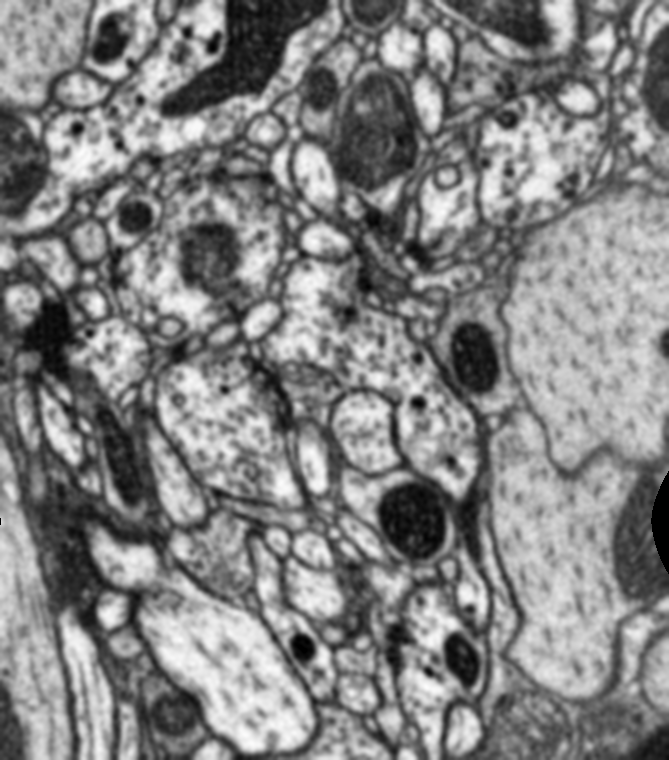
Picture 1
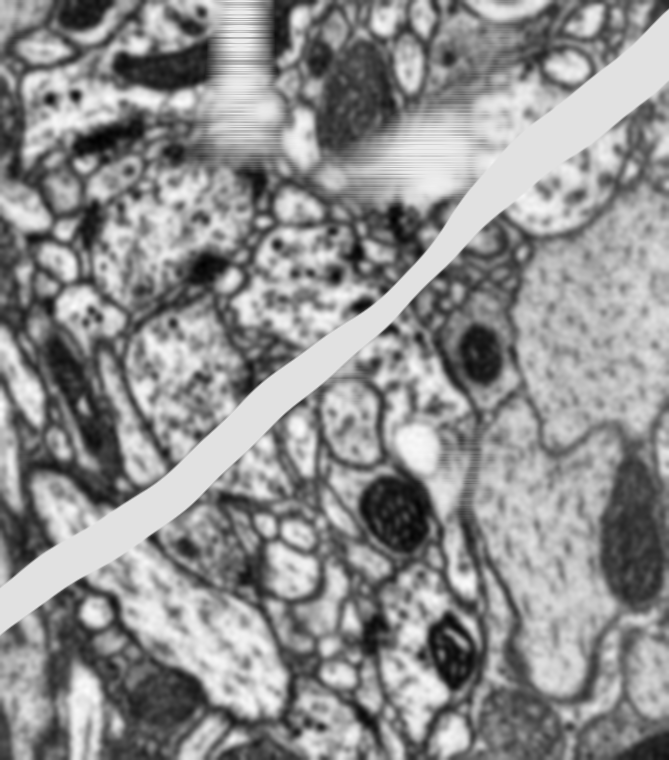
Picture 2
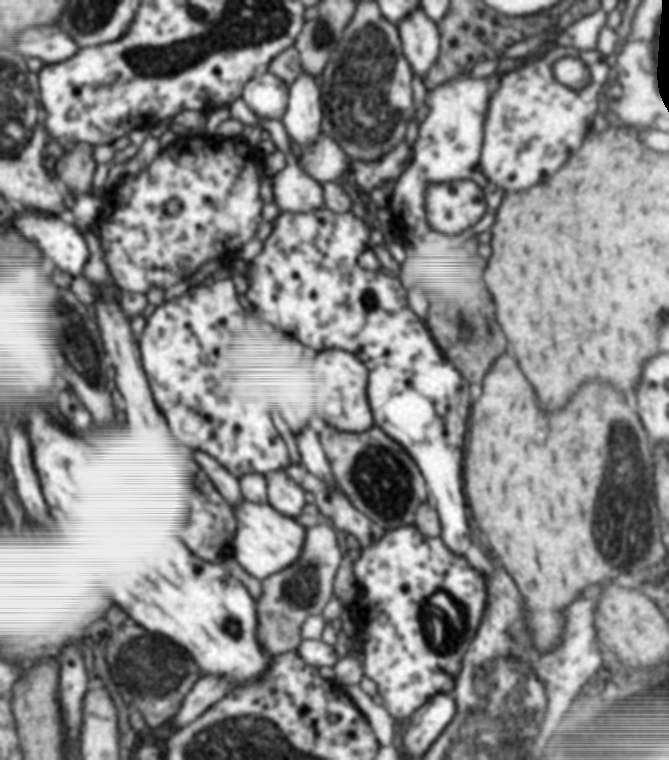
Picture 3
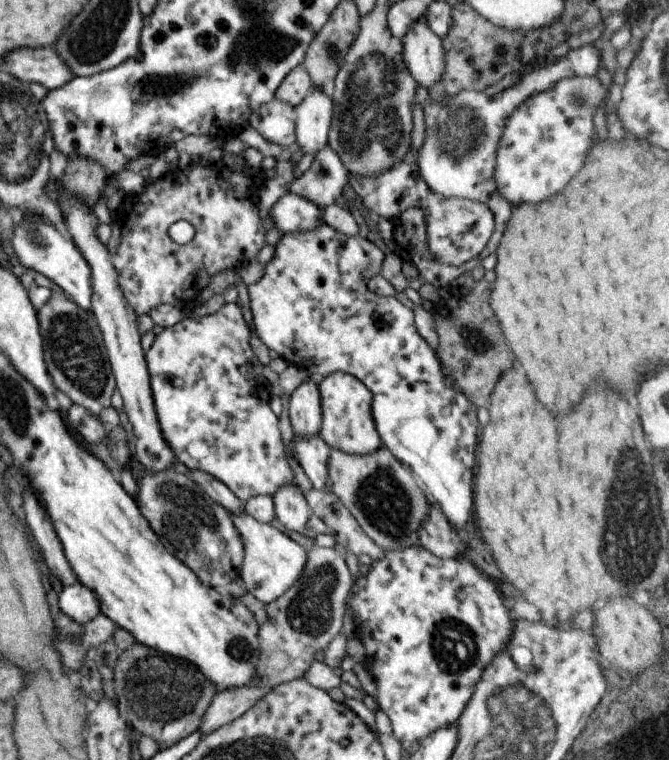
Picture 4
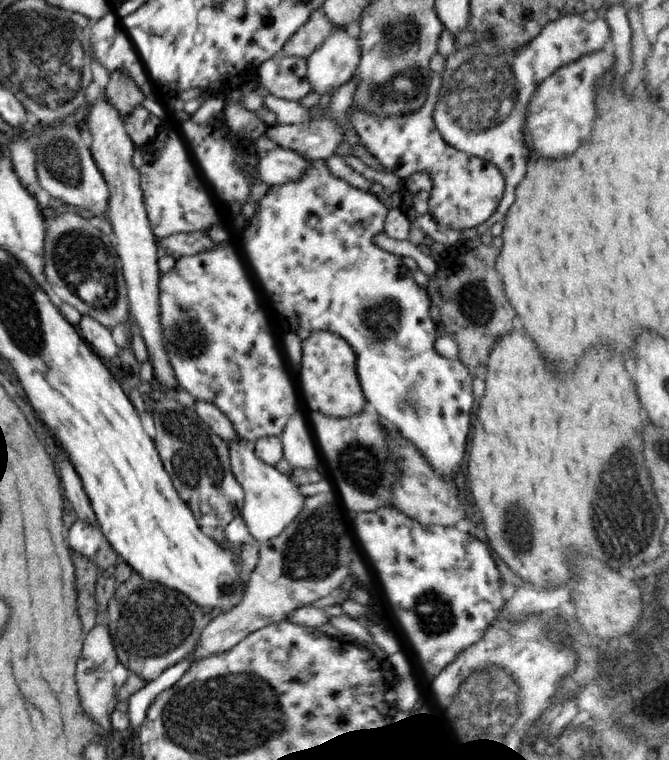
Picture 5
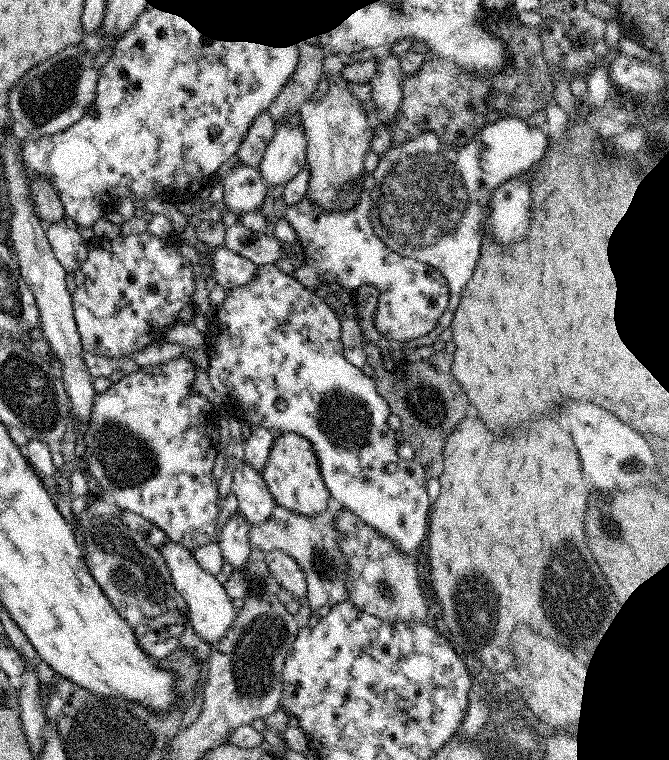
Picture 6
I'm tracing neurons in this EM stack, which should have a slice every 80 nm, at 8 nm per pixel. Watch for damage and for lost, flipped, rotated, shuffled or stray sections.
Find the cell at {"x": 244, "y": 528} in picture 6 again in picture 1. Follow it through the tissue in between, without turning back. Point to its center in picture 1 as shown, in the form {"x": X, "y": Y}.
{"x": 314, "y": 549}

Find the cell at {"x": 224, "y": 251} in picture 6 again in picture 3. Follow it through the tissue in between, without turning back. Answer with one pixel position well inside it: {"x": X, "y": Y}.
{"x": 293, "y": 190}

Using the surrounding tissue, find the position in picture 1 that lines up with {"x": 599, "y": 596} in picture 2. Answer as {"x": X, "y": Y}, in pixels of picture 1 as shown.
{"x": 612, "y": 593}

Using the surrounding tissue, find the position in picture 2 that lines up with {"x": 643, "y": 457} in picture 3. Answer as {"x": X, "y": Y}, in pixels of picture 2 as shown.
{"x": 652, "y": 479}

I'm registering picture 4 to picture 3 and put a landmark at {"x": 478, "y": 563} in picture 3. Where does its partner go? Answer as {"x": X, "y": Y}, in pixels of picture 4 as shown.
{"x": 485, "y": 586}

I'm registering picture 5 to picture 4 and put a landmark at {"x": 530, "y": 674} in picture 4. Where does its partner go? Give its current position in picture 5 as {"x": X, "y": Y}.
{"x": 508, "y": 644}

